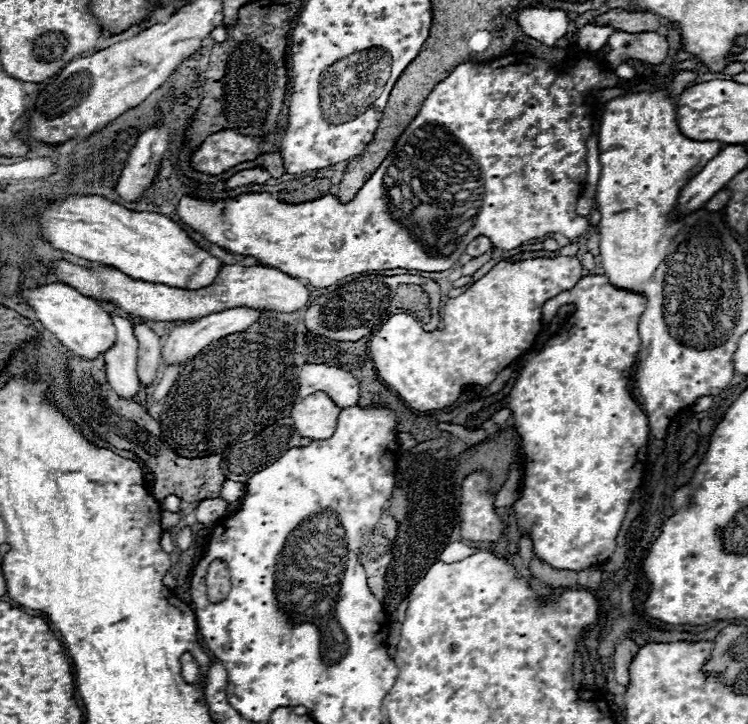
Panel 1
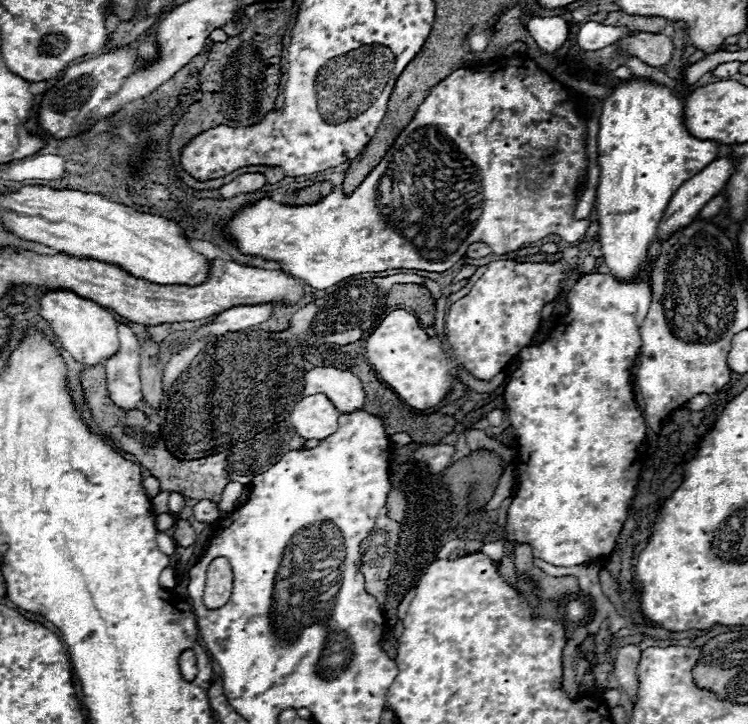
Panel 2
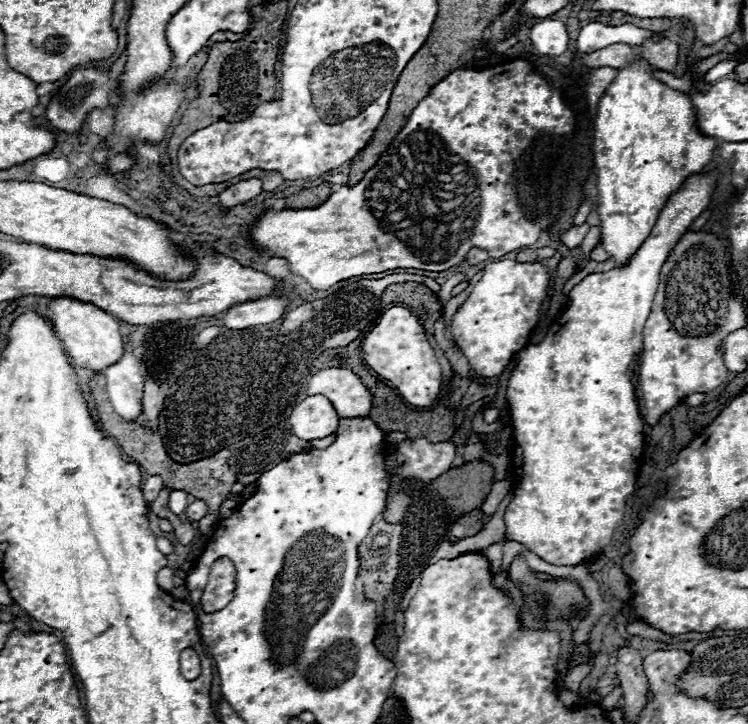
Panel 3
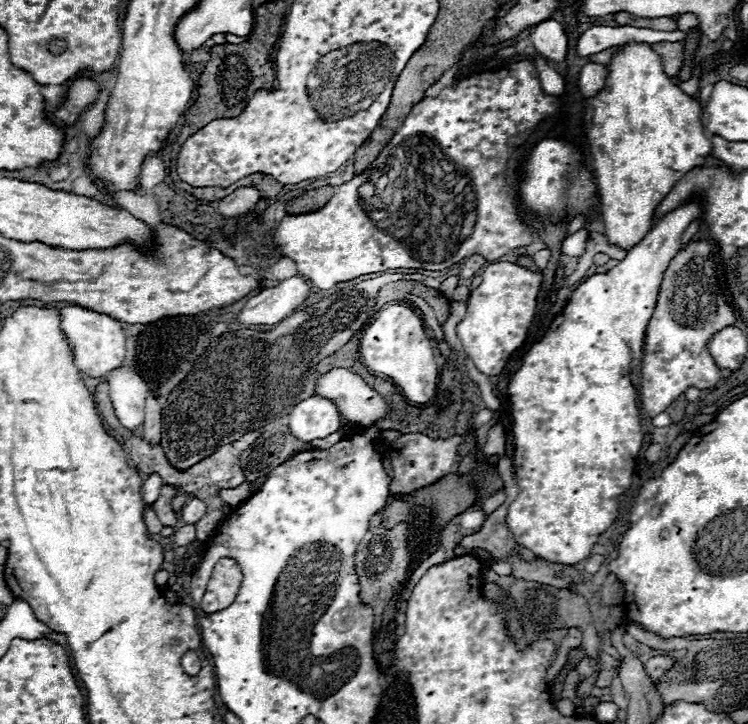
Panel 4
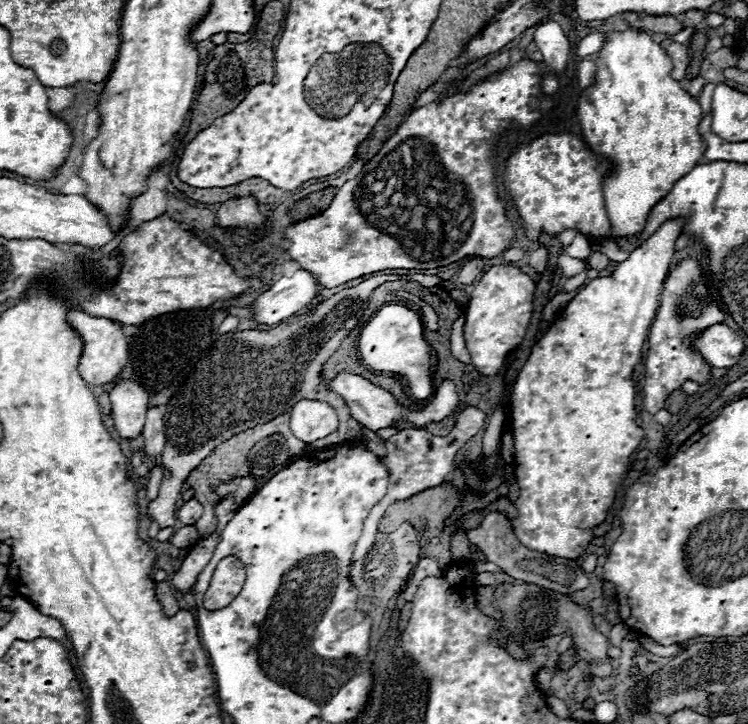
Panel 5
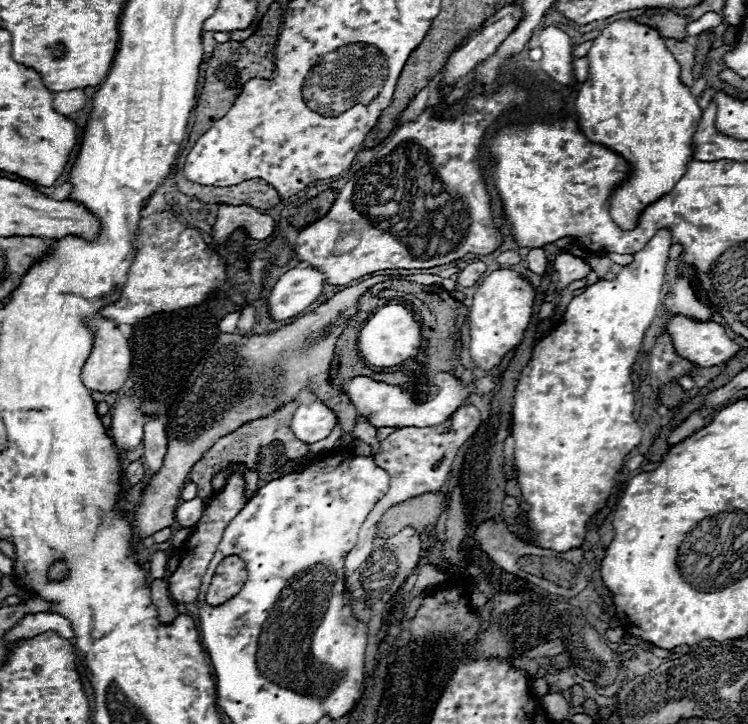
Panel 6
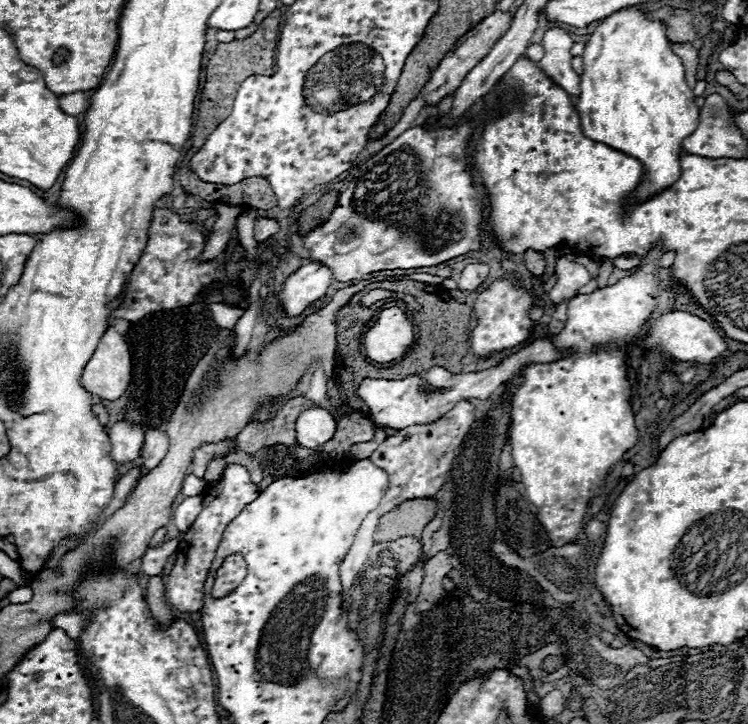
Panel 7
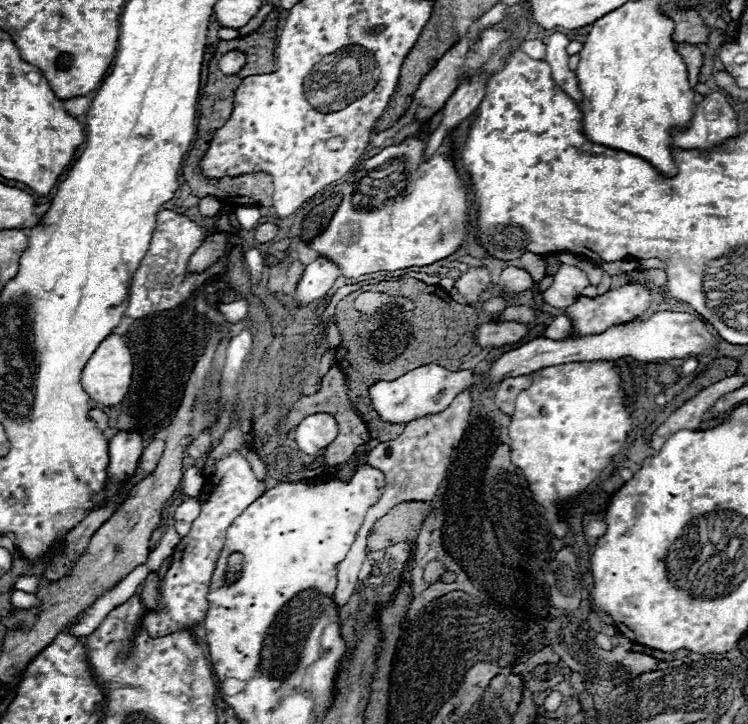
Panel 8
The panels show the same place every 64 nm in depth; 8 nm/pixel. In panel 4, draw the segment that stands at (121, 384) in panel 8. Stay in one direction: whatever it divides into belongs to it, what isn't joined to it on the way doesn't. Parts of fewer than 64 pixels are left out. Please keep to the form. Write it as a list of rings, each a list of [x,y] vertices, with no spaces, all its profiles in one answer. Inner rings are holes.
[[[64,306],[60,310],[62,314],[62,330],[66,332],[72,350],[74,350],[74,364],[76,368],[88,376],[106,380],[110,370],[122,368],[126,358],[126,336],[122,332],[122,324],[106,314],[96,314],[92,310],[80,308],[80,306]]]

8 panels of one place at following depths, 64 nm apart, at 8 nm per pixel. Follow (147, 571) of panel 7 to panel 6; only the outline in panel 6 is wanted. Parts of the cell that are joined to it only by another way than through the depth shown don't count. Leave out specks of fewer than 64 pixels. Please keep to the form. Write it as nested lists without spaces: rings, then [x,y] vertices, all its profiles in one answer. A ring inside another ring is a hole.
[[[152,552],[146,560],[146,570],[152,578],[164,578],[166,574],[166,562],[168,562],[168,556],[166,552]]]

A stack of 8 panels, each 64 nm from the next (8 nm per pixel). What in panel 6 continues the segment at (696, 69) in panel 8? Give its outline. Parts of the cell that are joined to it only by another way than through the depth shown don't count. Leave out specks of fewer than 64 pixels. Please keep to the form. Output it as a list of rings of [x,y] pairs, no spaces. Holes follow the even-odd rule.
[[[666,40],[668,44],[668,50],[674,54],[674,58],[678,60],[680,68],[682,68],[682,82],[686,86],[692,86],[694,84],[694,78],[692,78],[692,66],[694,66],[694,46],[688,44],[688,42],[678,42],[678,40]]]

